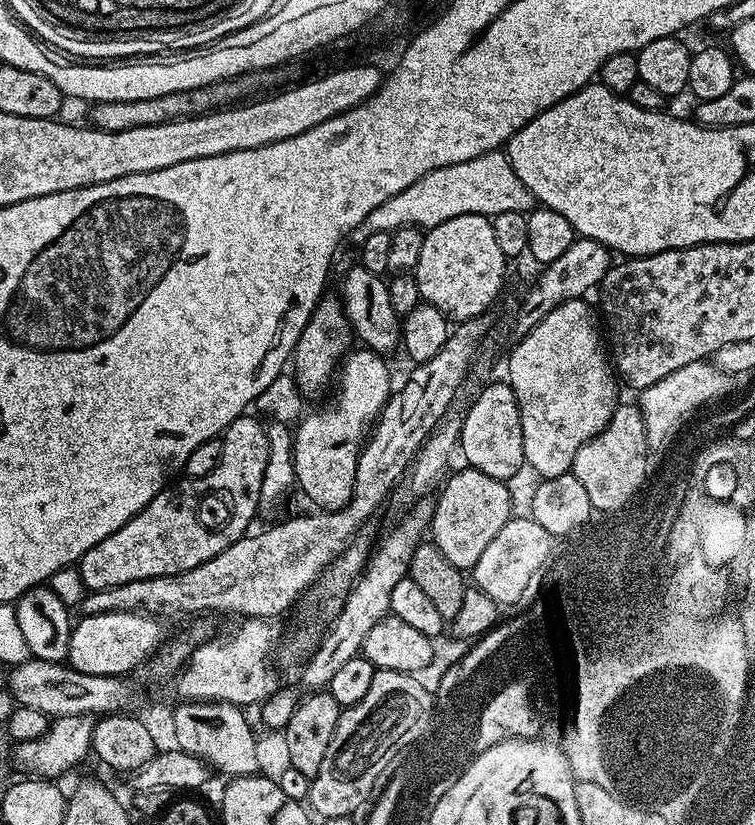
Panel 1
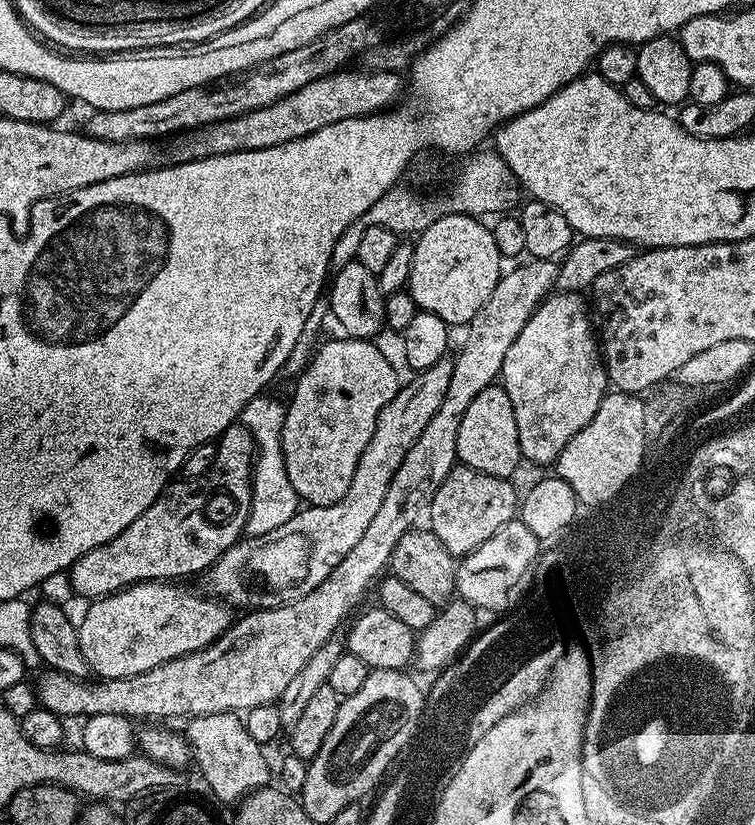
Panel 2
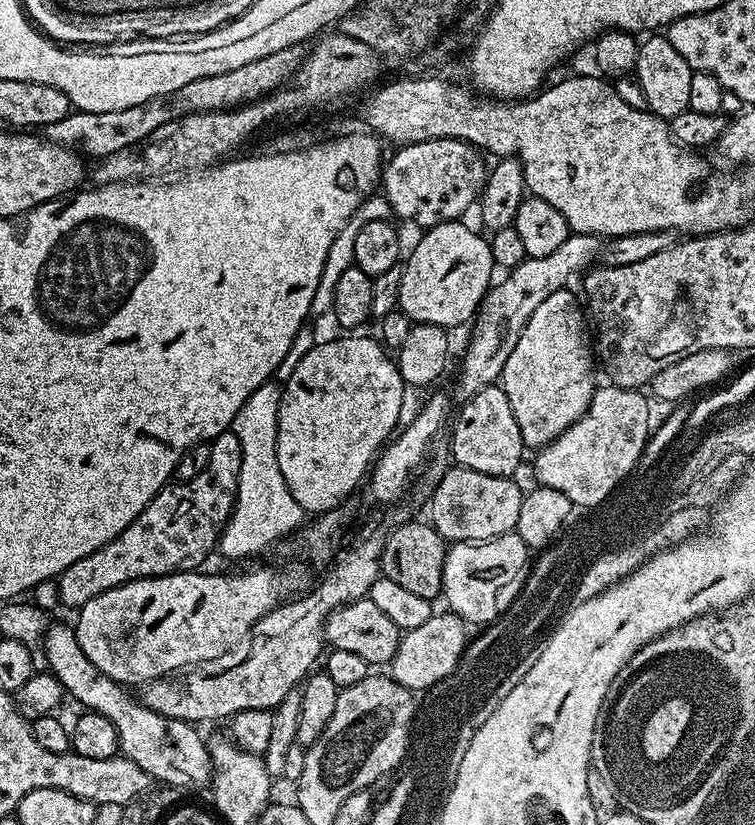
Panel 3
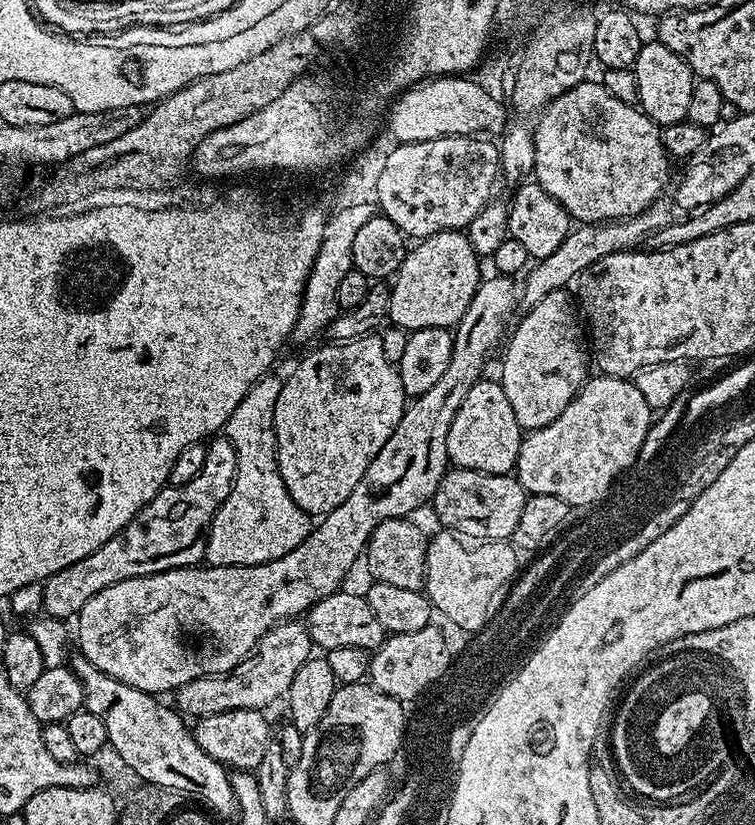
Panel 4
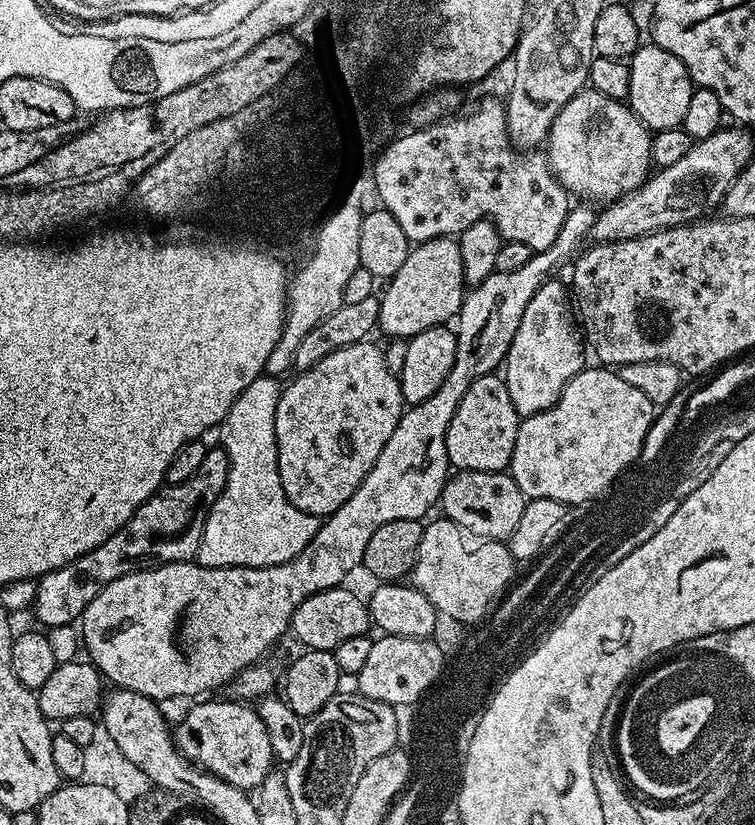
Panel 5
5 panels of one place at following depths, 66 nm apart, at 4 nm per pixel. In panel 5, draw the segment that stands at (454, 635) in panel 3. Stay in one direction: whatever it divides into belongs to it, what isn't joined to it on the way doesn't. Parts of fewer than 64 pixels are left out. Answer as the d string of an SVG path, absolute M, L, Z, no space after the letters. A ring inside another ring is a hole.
M385 635L373 639L370 655L366 657L362 670L356 673L354 677L354 683L357 684L355 687L358 689L359 695L383 704L417 703L441 679L442 673L440 674L440 671L443 670L444 672L446 668L446 664L444 666L444 652L434 641L435 639L432 638L419 640L418 638Z

